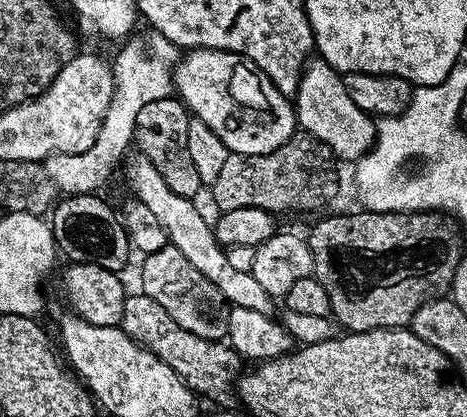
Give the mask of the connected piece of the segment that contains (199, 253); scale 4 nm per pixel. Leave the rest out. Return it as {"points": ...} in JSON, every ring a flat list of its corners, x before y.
{"points":[[132,154,127,157,127,164,126,172,132,186,132,194,135,199,140,200,154,213,154,218,158,218,158,222,162,222,162,228,168,234,169,245,182,250,186,259,202,274,206,274,206,278,210,278,210,282,214,282,214,286,218,286,218,290,229,305,258,310,258,314,272,316,274,298,270,294,266,294,266,290,262,290,262,286,253,278,251,271,234,270,234,267,230,266,227,251,221,248,216,241,213,225,192,205,195,203,189,197,174,194,174,190,170,190,170,186,166,186,162,174,158,174,158,170,154,170,154,162,150,162,150,158]]}

